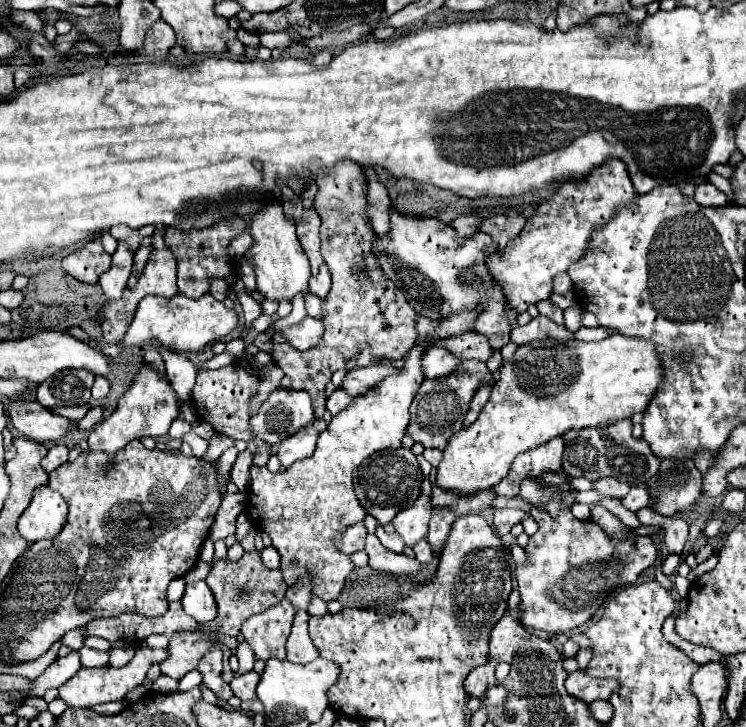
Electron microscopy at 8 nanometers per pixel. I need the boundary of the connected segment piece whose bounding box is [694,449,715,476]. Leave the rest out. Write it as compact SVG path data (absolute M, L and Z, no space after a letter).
M701 449L698 451L698 455L696 459L694 459L694 463L696 467L700 470L702 475L706 474L706 471L714 464L714 458L708 453L705 449Z

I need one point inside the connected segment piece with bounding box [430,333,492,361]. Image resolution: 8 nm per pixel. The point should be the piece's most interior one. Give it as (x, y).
(470, 344)

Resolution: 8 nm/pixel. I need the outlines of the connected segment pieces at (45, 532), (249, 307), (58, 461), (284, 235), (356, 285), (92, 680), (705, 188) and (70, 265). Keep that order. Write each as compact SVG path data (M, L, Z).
M48 485L34 489L32 501L26 511L20 515L18 531L28 543L36 543L40 539L52 539L62 525L66 523L68 505L62 495Z
M240 278L234 283L233 289L241 304L245 319L245 329L242 333L242 339L245 340L252 328L252 322L261 315L261 304L246 293L244 283Z
M54 445L54 447L48 449L48 455L42 459L42 467L50 473L50 471L54 471L56 467L60 467L66 461L68 461L68 449L60 447L60 445Z
M270 203L260 213L252 217L250 235L254 245L246 251L246 257L252 257L256 271L256 289L270 301L294 301L296 295L308 295L308 279L310 279L310 261L302 251L302 245L296 237L294 221L288 221L282 213L282 205Z
M340 161L332 169L322 169L318 173L318 195L314 199L314 209L320 213L322 227L320 227L320 247L322 247L322 257L330 269L332 275L332 289L324 301L324 337L316 345L316 349L308 351L296 351L288 343L273 344L271 353L274 355L274 363L292 379L292 389L302 389L308 391L312 397L312 407L314 415L322 417L326 409L326 395L324 387L330 381L332 373L338 369L356 369L364 365L376 365L378 359L402 359L406 351L414 347L414 319L416 311L410 307L402 291L394 285L392 279L388 279L380 265L378 259L372 253L372 239L376 237L370 217L368 217L368 199L366 199L366 175L360 165L352 161Z
M140 647L136 649L134 659L122 667L122 669L114 669L114 667L102 667L102 669L80 669L70 681L66 681L58 691L60 697L66 701L68 707L78 707L78 709L90 709L94 705L100 703L110 703L110 701L122 701L126 697L126 693L138 685L142 685L150 665L154 663L162 663L168 657L166 649L150 649L150 647Z
M700 183L698 187L696 187L696 193L694 193L694 199L700 203L700 205L704 205L704 207L720 207L720 205L726 205L728 203L728 197L720 191L720 189L716 189L712 183Z
M100 239L88 241L82 249L70 253L62 261L62 269L78 281L84 283L98 283L98 277L110 269L112 255L104 251Z

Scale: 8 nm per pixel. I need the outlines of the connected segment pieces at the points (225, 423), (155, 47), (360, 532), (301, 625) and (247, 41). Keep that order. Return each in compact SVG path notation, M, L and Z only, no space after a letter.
M226 365L216 371L198 371L196 385L192 389L192 405L196 409L196 415L200 421L206 421L214 427L216 433L222 433L232 439L242 439L248 441L250 429L248 429L248 419L250 419L250 399L256 393L260 383L258 375L252 375L248 369L242 365Z
M160 19L146 31L144 45L142 49L138 49L138 53L144 53L148 57L164 57L174 45L176 45L176 35L172 27Z
M356 523L352 527L348 527L348 531L340 537L338 541L338 549L342 553L356 553L364 549L364 541L366 541L366 527L364 523Z
M298 611L298 617L292 625L292 633L286 643L287 660L290 663L308 664L318 659L318 655L314 653L318 653L318 649L314 649L314 643L308 635L308 613Z
M243 28L237 30L237 39L241 41L245 46L258 48L260 46L259 36L246 31Z

